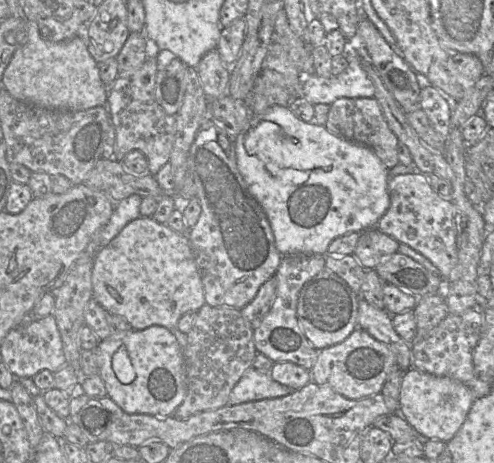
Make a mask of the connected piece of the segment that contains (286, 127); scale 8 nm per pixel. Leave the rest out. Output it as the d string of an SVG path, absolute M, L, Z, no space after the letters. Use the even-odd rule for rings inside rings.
M274 105L265 111L252 114L246 127L234 138L237 168L242 175L249 192L257 200L264 210L270 223L275 246L281 255L291 254L321 254L326 255L329 244L337 237L344 236L352 232L363 232L377 227L381 217L390 206L390 196L388 191L389 175L388 170L374 151L362 144L349 141L328 131L325 126L313 122L304 122L296 117L288 106ZM330 166L331 170L326 172L323 167Z

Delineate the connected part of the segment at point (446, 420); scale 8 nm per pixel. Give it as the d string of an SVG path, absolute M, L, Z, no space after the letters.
M413 367L402 374L399 413L422 439L450 441L463 425L474 400L470 388L452 378L432 375Z

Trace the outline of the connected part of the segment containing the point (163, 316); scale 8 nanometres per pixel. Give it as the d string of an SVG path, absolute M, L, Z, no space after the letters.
M141 216L129 222L94 257L92 296L105 310L123 317L133 330L144 330L150 326L176 328L182 315L197 312L205 305L204 289L188 234L179 233L152 217Z

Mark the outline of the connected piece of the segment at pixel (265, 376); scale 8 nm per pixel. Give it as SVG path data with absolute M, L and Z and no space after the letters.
M253 366L237 382L230 393L229 404L284 397L294 390L276 382L270 372L260 372Z

